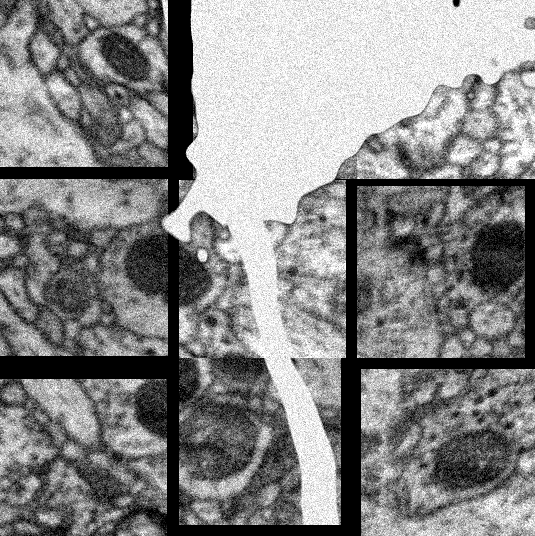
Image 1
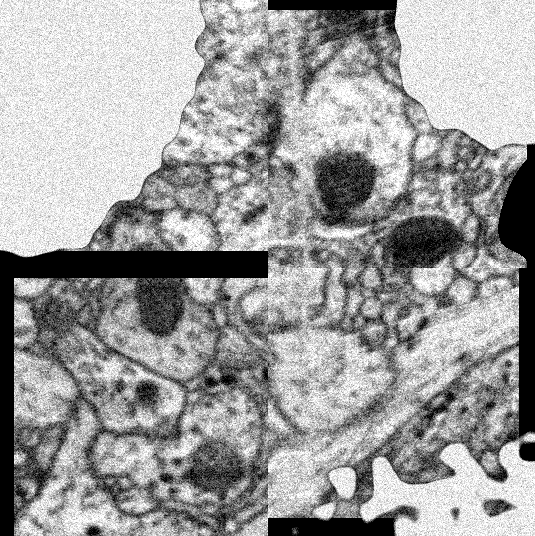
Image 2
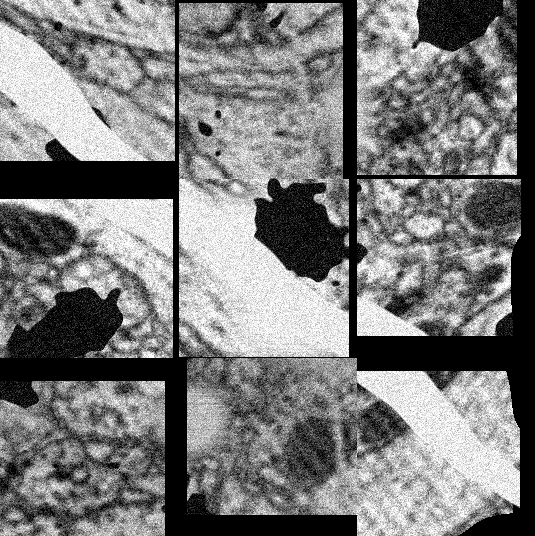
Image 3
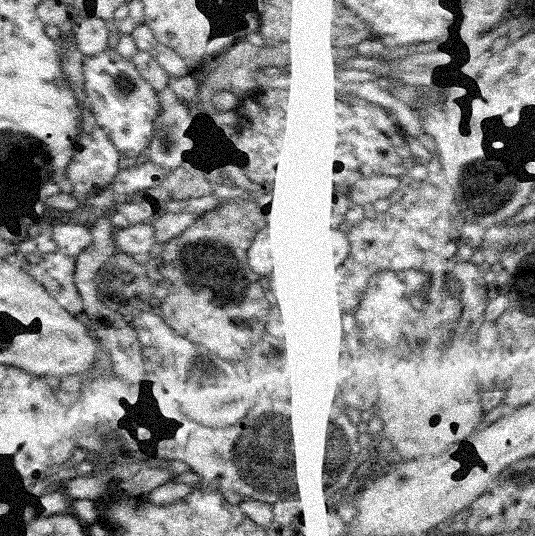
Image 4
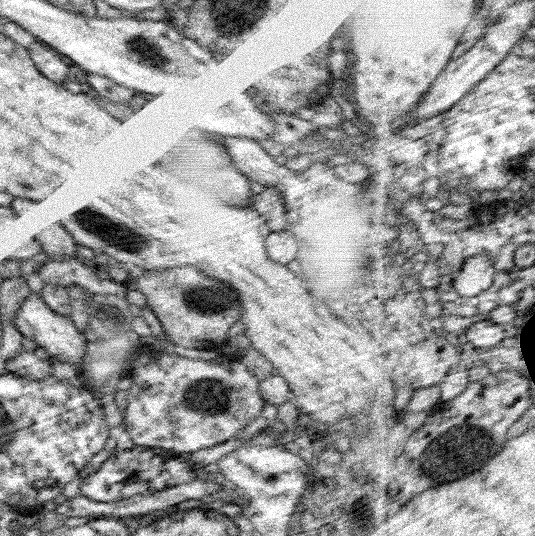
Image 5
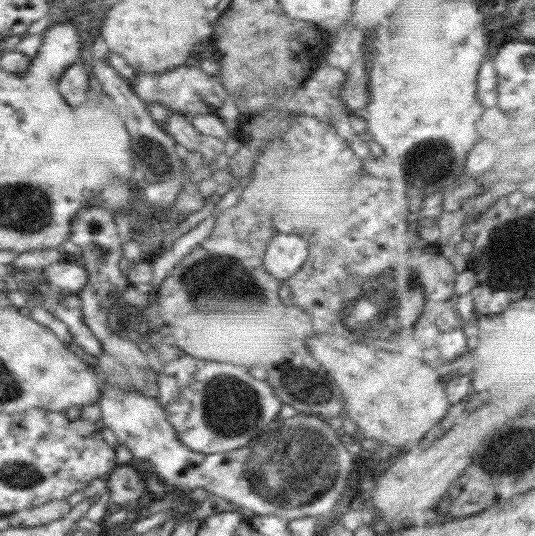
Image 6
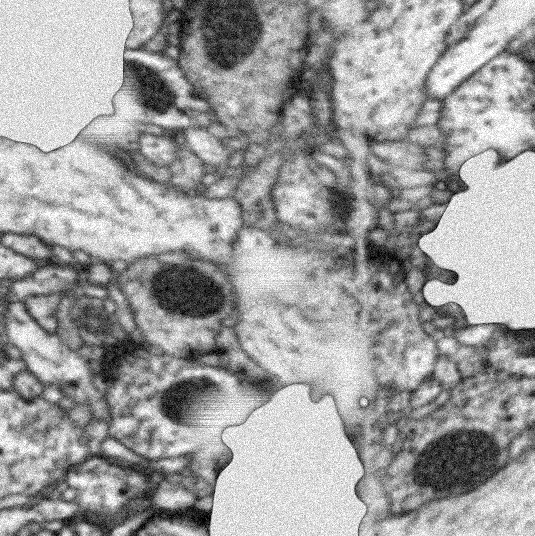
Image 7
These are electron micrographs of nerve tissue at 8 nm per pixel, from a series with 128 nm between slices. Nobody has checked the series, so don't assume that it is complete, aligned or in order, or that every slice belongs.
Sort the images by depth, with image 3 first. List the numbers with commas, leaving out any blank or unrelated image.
3, 5, 7, 1, 6, 4, 2

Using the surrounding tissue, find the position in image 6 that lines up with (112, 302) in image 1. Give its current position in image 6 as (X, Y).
(175, 326)

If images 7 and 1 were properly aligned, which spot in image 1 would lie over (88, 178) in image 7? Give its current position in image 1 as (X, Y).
(70, 147)

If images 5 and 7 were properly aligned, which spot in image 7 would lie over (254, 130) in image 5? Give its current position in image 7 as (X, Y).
(227, 128)

